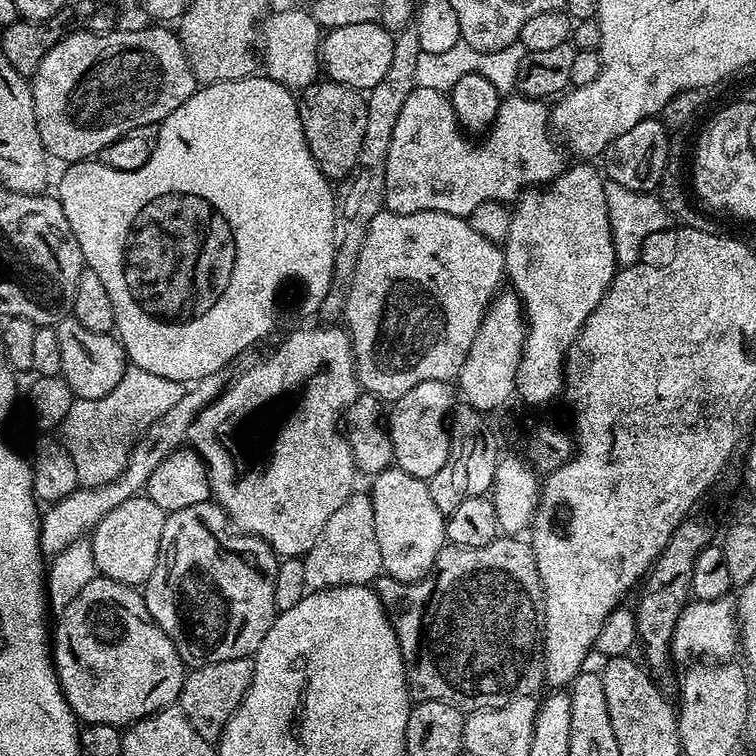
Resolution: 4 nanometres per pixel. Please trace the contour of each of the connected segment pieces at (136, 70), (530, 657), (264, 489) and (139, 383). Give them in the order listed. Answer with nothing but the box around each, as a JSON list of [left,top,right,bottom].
[[30,26,198,162],[374,534,545,713],[190,326,358,558],[62,366,185,488]]

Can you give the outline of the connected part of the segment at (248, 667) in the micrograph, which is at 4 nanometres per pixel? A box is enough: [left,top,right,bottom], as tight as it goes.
[178,658,255,742]

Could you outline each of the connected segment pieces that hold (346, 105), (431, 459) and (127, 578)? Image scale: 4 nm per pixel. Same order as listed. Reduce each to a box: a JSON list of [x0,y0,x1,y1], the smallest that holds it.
[[298,78,367,182],[386,380,457,480],[90,494,166,586]]

